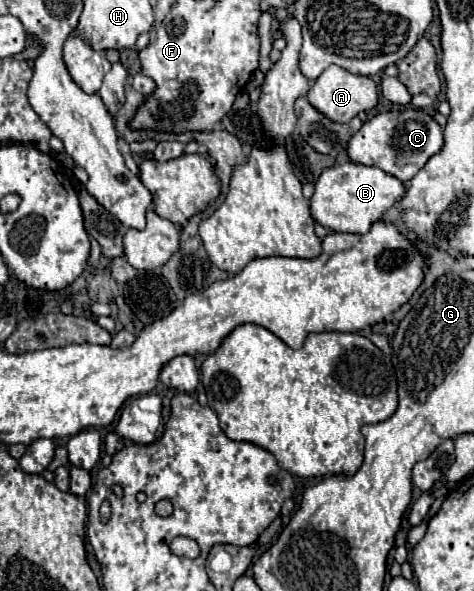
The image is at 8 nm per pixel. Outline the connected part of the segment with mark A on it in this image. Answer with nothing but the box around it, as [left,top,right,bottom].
[308,65,378,123]

